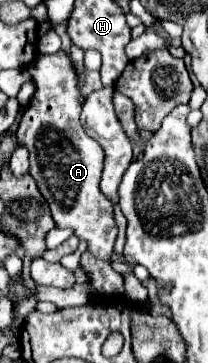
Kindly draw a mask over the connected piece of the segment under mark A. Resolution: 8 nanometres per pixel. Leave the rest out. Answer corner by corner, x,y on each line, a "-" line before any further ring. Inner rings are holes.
57,51
53,55
39,55
35,63
29,65
29,73
35,83
35,95
21,115
17,143
25,145
29,151
31,177
47,199
57,227
73,229
77,237
89,243
87,251
81,255
81,265
91,273
91,285
95,291
107,297
123,295
123,277
109,265
117,225
113,221
111,201
99,189
103,149
93,137
87,137
79,123
83,95
77,69
65,51

